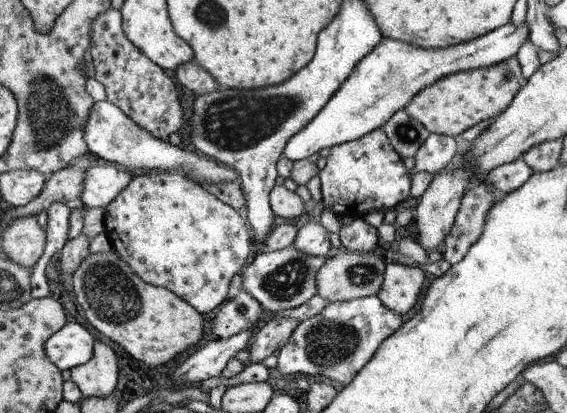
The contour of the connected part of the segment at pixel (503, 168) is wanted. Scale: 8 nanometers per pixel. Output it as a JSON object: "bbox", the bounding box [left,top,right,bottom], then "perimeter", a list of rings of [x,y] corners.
{"bbox":[484,159,532,194],"perimeter":[[[515,159],[510,163],[498,166],[490,170],[484,178],[495,192],[507,194],[518,189],[530,176],[532,170],[523,162],[523,159]]]}

